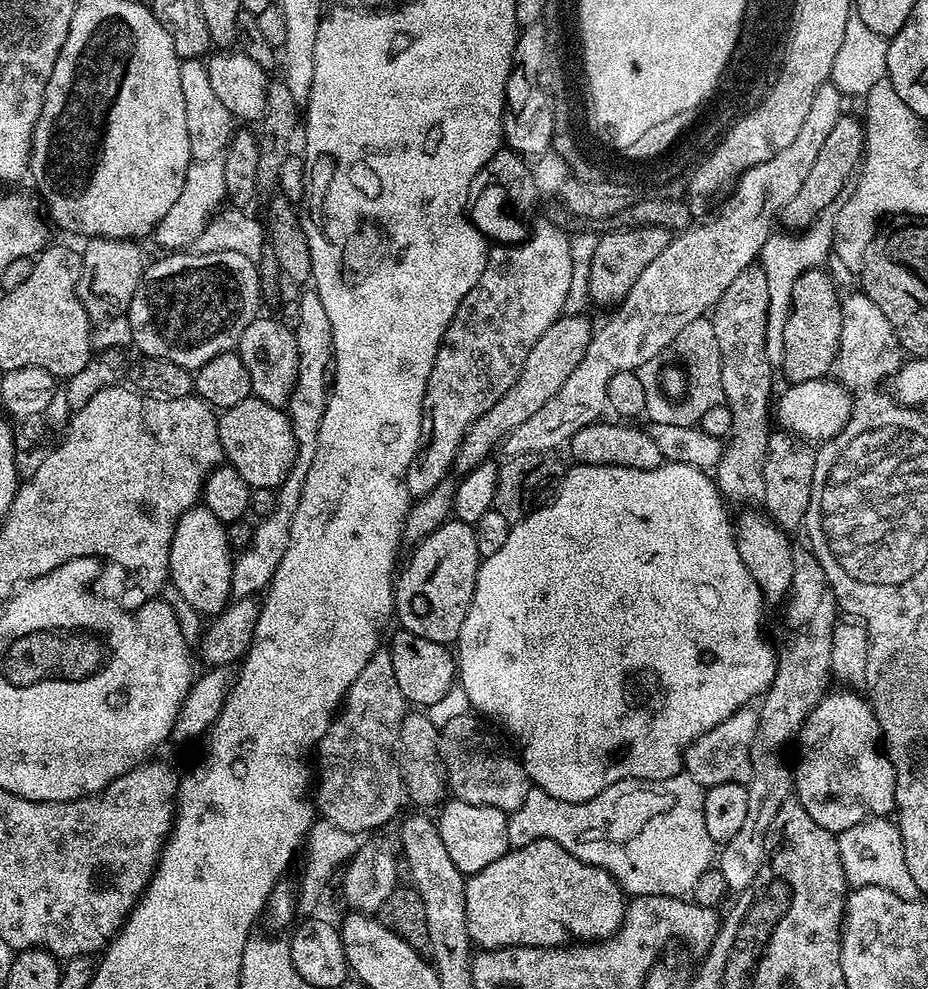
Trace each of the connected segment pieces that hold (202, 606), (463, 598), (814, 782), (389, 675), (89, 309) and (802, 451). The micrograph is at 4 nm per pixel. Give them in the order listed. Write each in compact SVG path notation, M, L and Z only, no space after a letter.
M197 506L182 514L170 542L170 583L178 588L190 606L204 618L215 618L233 599L234 552L228 549L228 532L226 525L214 518L208 508Z
M449 518L413 548L416 549L408 565L399 569L394 580L395 619L400 619L399 627L403 631L418 634L418 638L430 638L430 642L445 646L455 645L474 598L482 559L478 554L478 542L474 542L474 527Z
M832 690L824 695L800 728L798 748L799 744L800 757L794 760L794 795L818 826L842 834L873 818L884 818L895 809L894 766L882 751L880 727L861 693Z
M378 650L351 684L339 714L333 719L331 727L320 740L316 750L320 776L318 788L316 790L315 787L314 790L314 802L323 819L341 826L342 830L365 834L368 830L388 823L395 816L402 800L405 801L406 793L394 756L394 744L401 722L407 713L408 703L398 685L391 653Z
M98 236L89 239L85 244L88 245L82 248L80 257L78 294L93 325L104 324L115 316L127 313L140 279L144 276L146 259L140 253L140 248L136 245L139 243L135 239L107 240L104 236Z
M783 430L771 433L768 453L765 454L765 498L762 504L767 515L781 528L793 530L792 528L799 529L803 525L806 506L810 506L815 465L813 449L807 443Z

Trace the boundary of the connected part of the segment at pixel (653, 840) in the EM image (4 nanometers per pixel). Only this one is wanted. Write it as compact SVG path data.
M686 774L671 776L665 780L623 780L606 790L602 790L602 794L598 794L593 800L587 800L581 804L562 802L558 798L546 794L541 788L532 786L529 787L528 793L526 794L526 802L522 802L522 806L518 806L518 810L514 810L509 815L508 842L512 848L521 848L535 840L553 840L554 842L558 842L567 852L574 854L574 858L578 858L584 864L593 864L599 868L604 868L618 881L625 893L632 898L638 896L679 896L684 898L692 894L688 892L695 890L696 883L707 874L708 867L711 864L713 867L714 857L718 852L717 845L712 845L712 832L708 829L709 813L706 811L706 800L704 804L704 796L706 796L705 789L701 788L698 782L694 782L694 778L690 778Z

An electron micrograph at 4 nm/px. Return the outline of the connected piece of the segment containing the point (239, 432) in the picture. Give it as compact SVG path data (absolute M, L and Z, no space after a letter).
M249 398L238 402L238 406L223 409L218 419L224 460L231 464L234 470L238 470L238 474L242 474L249 488L279 489L286 474L292 472L296 461L296 439L292 419L288 417L287 411Z

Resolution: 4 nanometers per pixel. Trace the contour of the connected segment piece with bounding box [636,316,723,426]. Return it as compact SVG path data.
M703 316L690 322L690 324L676 336L670 350L672 354L675 353L684 361L684 364L682 363L686 379L686 393L684 398L686 398L687 402L684 404L676 404L670 400L672 398L667 395L661 384L664 370L664 366L660 364L661 359L659 357L650 359L636 370L638 380L642 385L642 390L645 391L645 417L656 425L665 423L667 425L690 426L694 423L691 404L702 403L704 396L721 397L723 392L721 386L720 356L711 319Z

